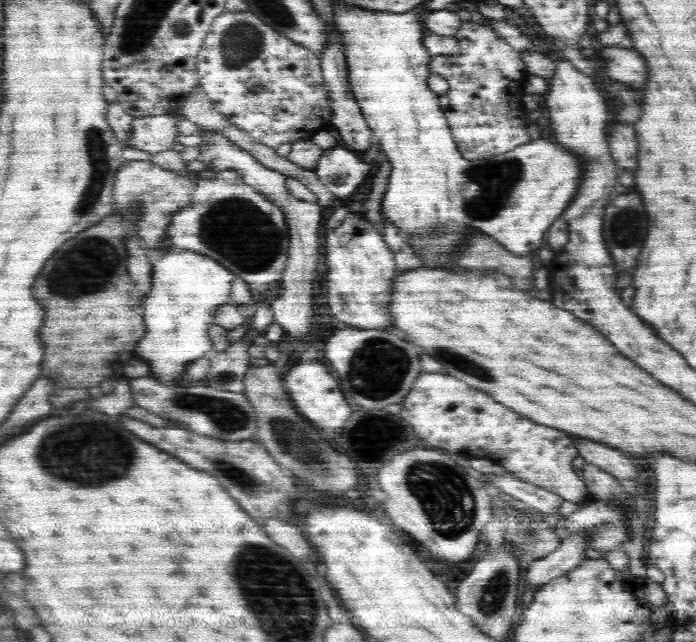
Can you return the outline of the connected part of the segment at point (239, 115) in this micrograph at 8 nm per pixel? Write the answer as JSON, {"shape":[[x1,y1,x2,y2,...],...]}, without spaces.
{"shape":[[225,10,222,15,218,16,213,22,211,32,208,34,195,64,197,65,200,77,198,86,204,89,208,98,212,101,213,107,220,112,220,114,223,114,234,126,237,126,240,130,243,130,246,135,250,136,250,139,254,139,262,145,266,145,272,149,278,149,287,142,288,144,294,145,295,142,311,139,315,133,319,130,327,129,332,123,329,92,324,86,325,80,322,76,319,56,315,51,307,48,306,45,296,44,290,37,286,37,275,28,267,26,262,19,258,18,250,11,235,13]]}

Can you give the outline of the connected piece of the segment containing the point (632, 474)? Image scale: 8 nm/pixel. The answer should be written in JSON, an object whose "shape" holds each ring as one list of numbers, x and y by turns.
{"shape":[[576,442,579,449,579,456,585,459,586,463,594,464,598,468,612,474,620,480,641,480,636,478,636,468,630,466,630,458,624,456,624,452,616,452,616,448,608,448,604,444,594,442]]}

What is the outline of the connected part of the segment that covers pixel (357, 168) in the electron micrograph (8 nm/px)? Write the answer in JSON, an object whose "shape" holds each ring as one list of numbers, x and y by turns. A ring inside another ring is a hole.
{"shape":[[338,143,334,148,323,151,314,172,332,194,343,199,364,182,370,166,362,163,357,153]]}

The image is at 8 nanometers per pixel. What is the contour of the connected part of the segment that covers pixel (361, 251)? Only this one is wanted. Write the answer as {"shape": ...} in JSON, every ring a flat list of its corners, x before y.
{"shape":[[352,206,352,213,348,214,340,226,325,230,323,237,325,246,324,264,327,268,326,278,327,297,330,310,335,318,360,328,388,328,390,316,390,280,396,274,394,252,388,247,382,234,374,228,374,224,366,219,362,211]]}

